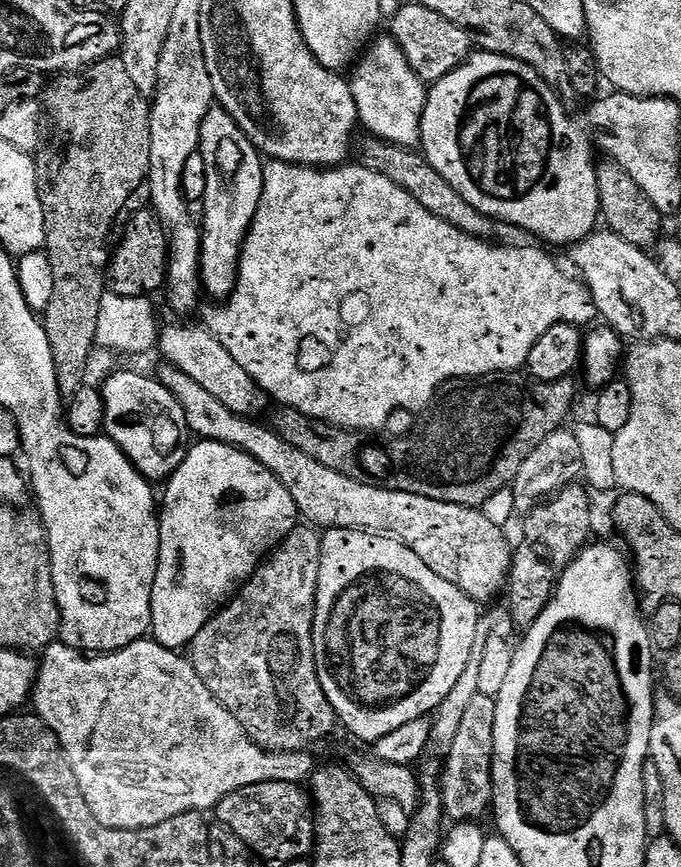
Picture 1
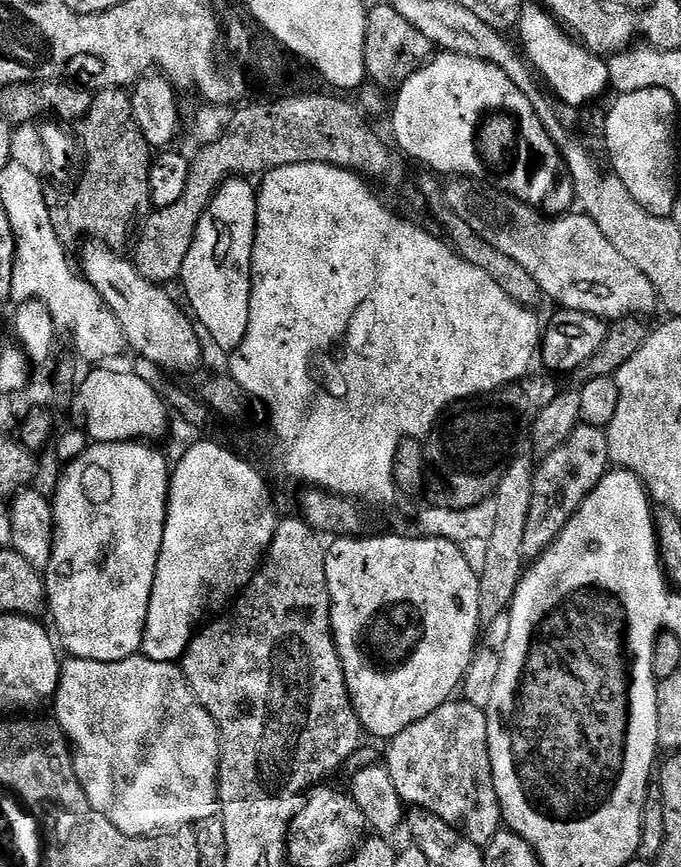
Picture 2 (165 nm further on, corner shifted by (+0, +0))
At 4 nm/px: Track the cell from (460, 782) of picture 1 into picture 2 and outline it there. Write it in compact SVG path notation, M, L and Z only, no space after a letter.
M467 702L456 703L443 704L438 710L426 714L426 718L414 722L414 726L406 726L402 734L387 741L386 767L390 782L394 782L394 790L398 790L405 805L437 816L442 822L461 832L470 842L483 846L489 844L502 828L500 799L494 790L488 749L488 718L483 708L475 708Z

